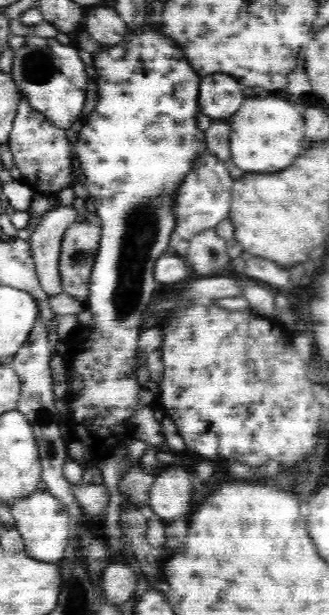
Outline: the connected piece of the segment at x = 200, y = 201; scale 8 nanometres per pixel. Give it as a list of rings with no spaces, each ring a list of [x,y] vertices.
[[[209,149],[204,150],[196,160],[192,170],[182,180],[176,200],[174,200],[174,215],[176,228],[174,232],[181,240],[190,241],[195,234],[206,229],[214,229],[221,220],[229,218],[232,200],[232,185],[234,179],[228,173],[226,164],[222,164]]]

